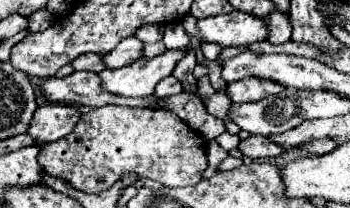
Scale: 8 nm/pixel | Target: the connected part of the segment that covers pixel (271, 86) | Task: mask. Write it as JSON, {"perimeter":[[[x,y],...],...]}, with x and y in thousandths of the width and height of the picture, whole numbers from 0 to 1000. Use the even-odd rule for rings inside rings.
{"perimeter":[[[703,370],[703,380],[686,380],[663,409],[651,409],[651,466],[663,476],[663,495],[743,486],[743,476],[800,447],[800,438],[811,438],[811,418],[800,399],[743,380],[743,370]]]}

